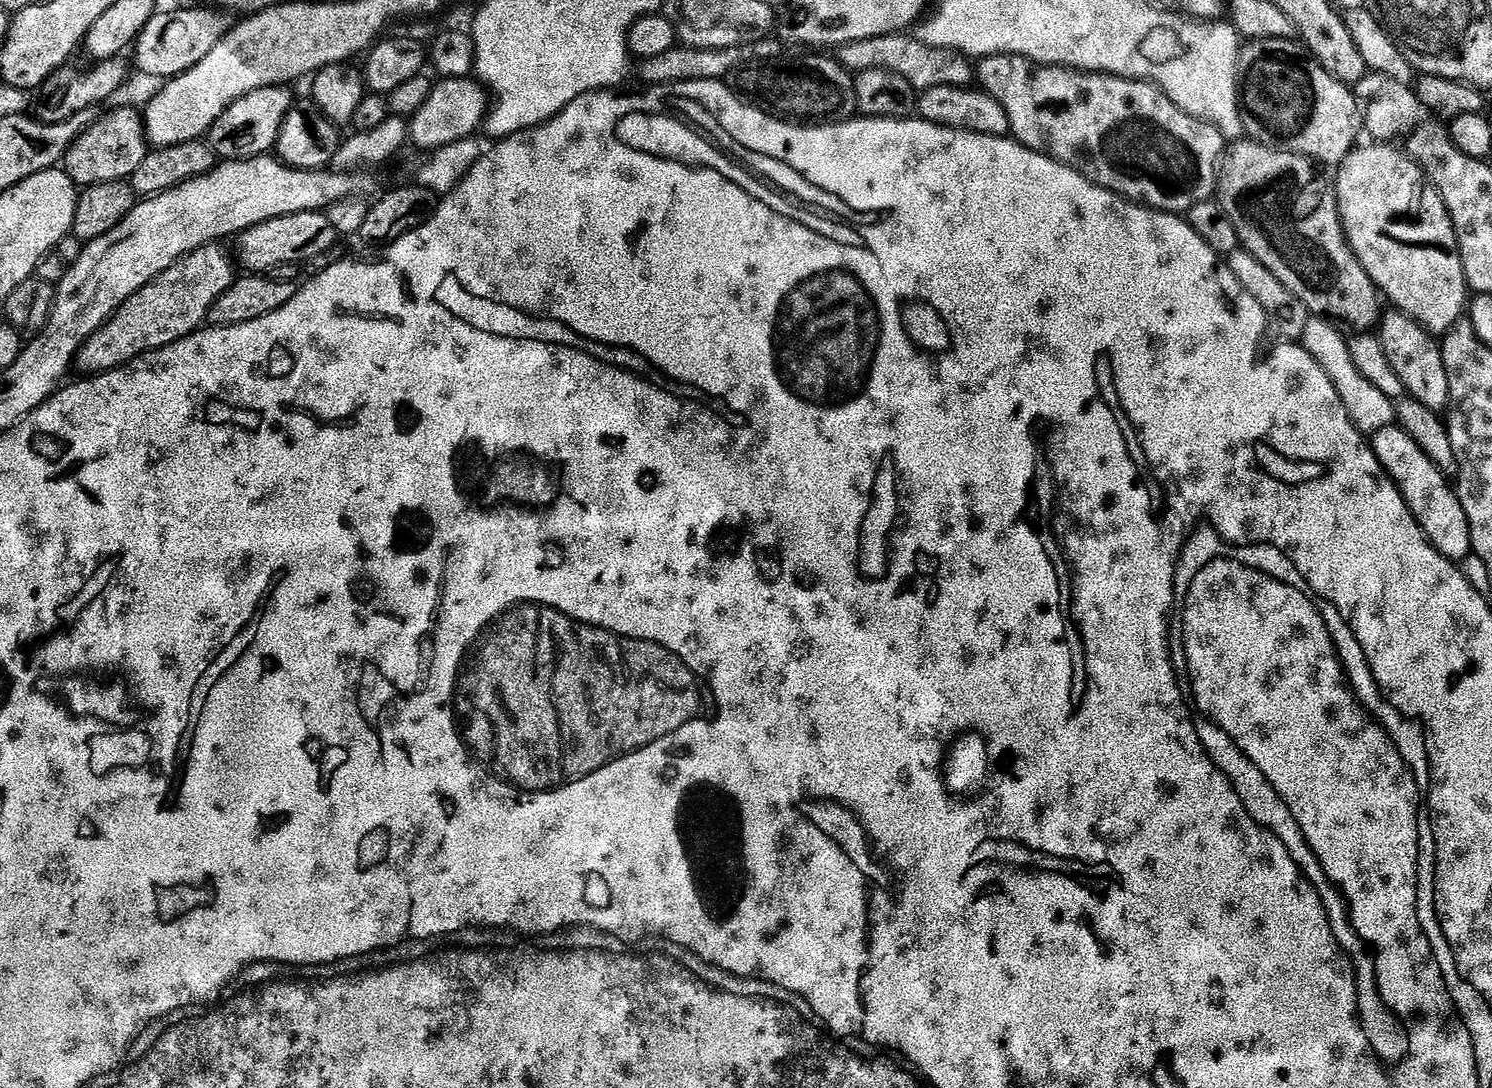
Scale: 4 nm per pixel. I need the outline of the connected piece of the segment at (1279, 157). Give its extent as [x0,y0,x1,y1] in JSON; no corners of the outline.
[1218,138,1382,334]

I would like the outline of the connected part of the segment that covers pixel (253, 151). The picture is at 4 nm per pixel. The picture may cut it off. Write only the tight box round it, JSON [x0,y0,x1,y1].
[206,87,294,161]

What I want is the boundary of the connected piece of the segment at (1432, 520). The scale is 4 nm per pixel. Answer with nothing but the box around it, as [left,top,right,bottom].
[1370,426,1472,562]

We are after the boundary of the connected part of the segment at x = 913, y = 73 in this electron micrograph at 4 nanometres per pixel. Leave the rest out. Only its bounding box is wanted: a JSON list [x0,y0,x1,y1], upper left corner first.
[838,34,974,93]

